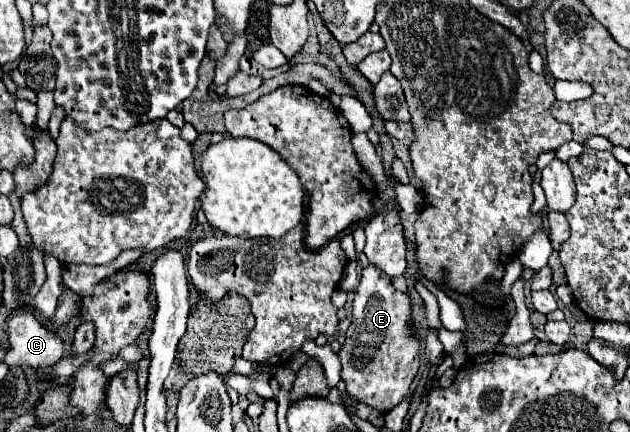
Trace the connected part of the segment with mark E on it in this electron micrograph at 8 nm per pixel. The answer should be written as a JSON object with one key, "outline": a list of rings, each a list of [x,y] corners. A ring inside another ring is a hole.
{"outline":[[[370,263],[362,269],[352,307],[352,325],[340,349],[346,391],[378,411],[390,411],[408,395],[420,365],[420,345],[408,327],[410,299],[406,293],[394,289],[384,271]]]}

